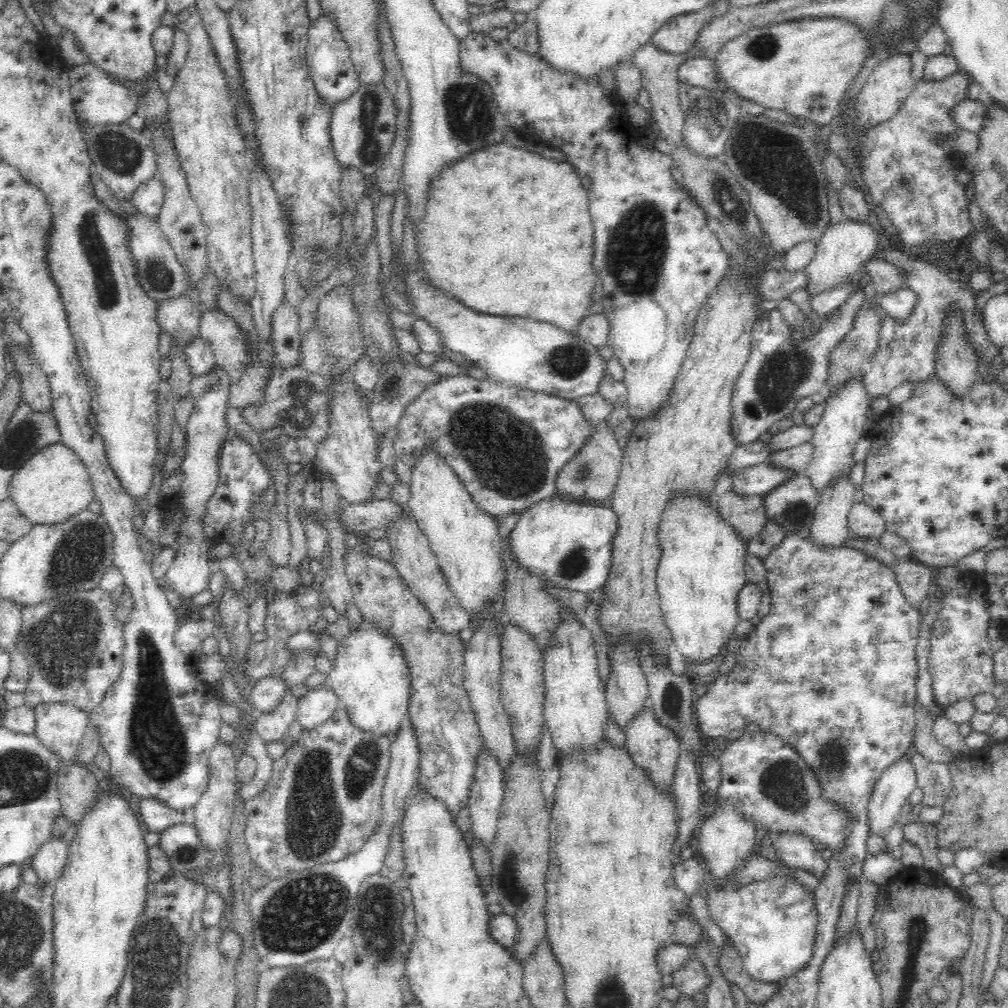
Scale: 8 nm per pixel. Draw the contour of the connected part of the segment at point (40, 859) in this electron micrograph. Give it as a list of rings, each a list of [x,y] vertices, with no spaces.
[[[62,836],[50,837],[40,846],[40,850],[31,860],[39,880],[47,884],[53,884],[55,878],[60,874],[71,842],[66,842]]]

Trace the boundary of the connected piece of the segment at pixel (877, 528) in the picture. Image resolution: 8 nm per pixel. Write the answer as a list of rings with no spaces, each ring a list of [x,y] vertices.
[[[856,502],[849,512],[847,527],[851,536],[865,539],[878,539],[885,531],[883,516],[864,502]]]

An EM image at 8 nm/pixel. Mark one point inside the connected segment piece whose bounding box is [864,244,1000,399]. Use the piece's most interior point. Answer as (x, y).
(905, 350)

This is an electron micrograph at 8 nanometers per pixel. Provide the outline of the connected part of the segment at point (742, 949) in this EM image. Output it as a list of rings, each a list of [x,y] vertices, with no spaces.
[[[776,872],[762,880],[739,886],[738,888],[705,889],[703,899],[708,914],[718,926],[723,929],[725,936],[734,942],[742,959],[742,966],[748,979],[757,983],[778,983],[794,976],[796,972],[806,967],[814,956],[814,944],[818,930],[818,909],[814,892],[800,879],[791,876],[791,872]]]

